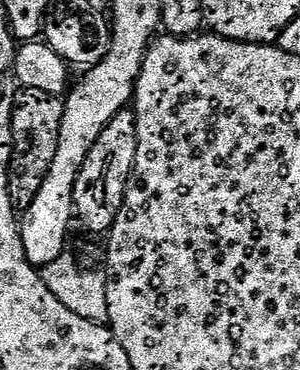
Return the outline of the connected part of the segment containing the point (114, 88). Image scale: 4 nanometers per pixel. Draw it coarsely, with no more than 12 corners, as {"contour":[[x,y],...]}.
{"contour":[[135,70],[70,87],[57,154],[20,223],[36,268],[67,250],[85,157],[132,101]]}

